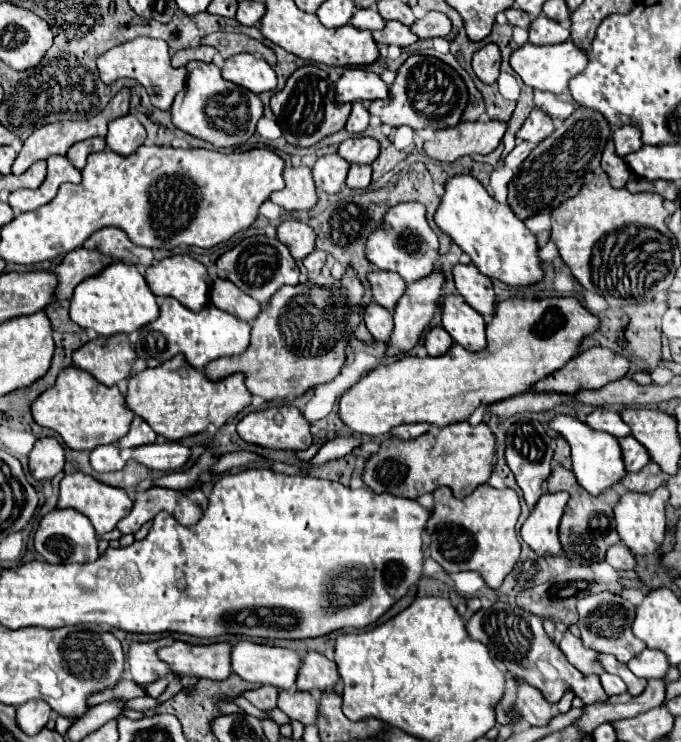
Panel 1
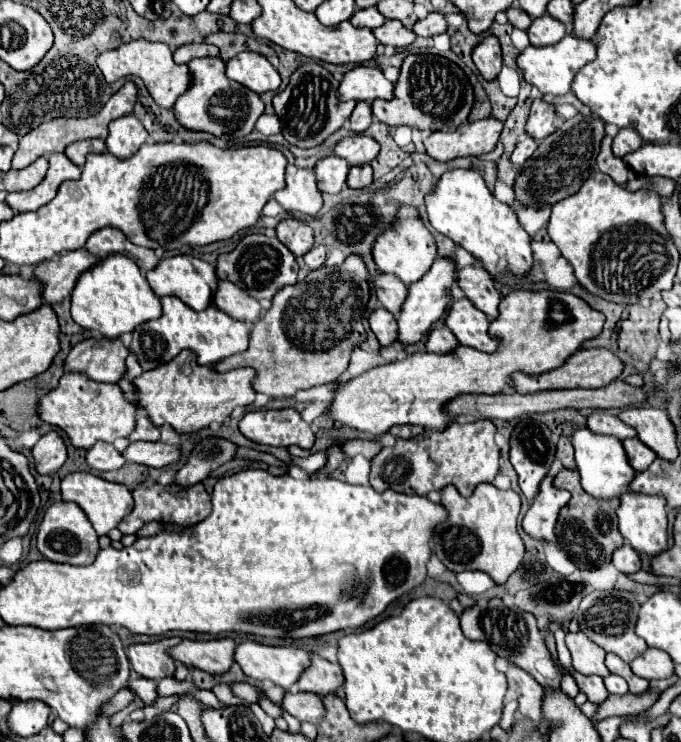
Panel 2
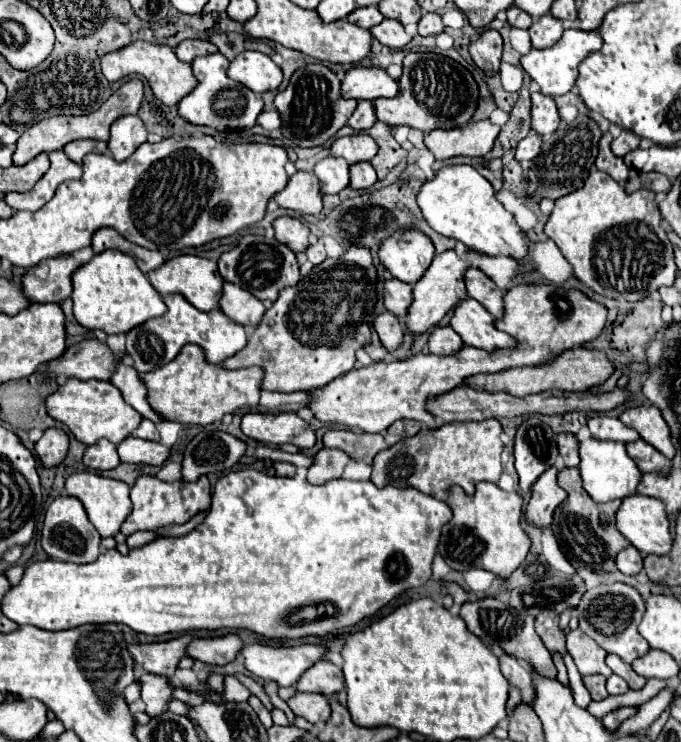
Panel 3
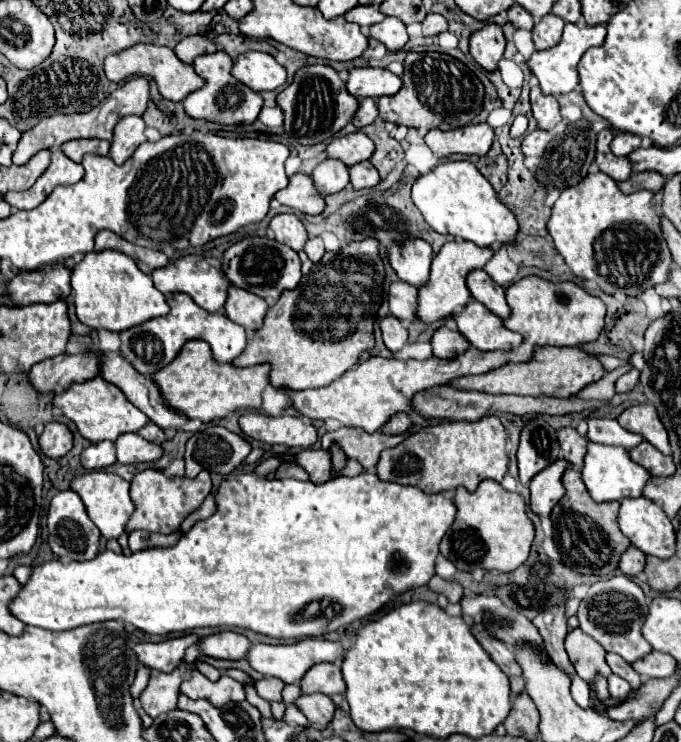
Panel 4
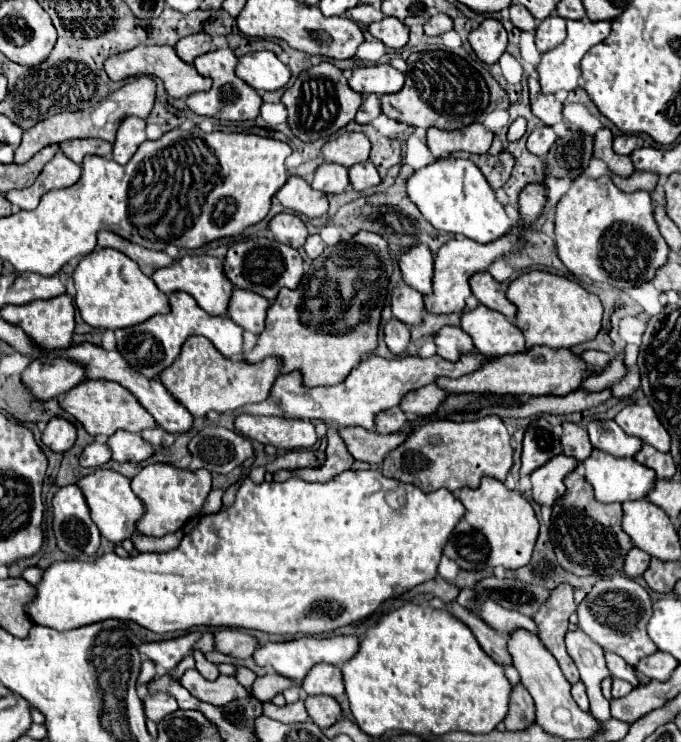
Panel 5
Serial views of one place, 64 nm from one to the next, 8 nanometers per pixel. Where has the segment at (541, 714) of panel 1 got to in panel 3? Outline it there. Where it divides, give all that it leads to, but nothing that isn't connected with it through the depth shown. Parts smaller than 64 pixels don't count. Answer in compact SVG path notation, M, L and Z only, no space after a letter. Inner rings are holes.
M494 650L494 652L500 658L500 670L506 676L506 680L520 690L522 702L528 704L528 706L534 706L536 692L534 692L534 682L532 682L530 668L524 662L520 662L520 660L516 660L516 658L500 652L500 650Z

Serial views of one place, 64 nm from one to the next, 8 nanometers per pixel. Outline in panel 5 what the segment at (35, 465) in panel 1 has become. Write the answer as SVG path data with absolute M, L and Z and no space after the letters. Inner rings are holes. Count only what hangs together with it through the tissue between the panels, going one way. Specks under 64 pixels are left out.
M52 418L42 432L42 442L48 446L52 452L68 452L76 440L76 428L64 418Z

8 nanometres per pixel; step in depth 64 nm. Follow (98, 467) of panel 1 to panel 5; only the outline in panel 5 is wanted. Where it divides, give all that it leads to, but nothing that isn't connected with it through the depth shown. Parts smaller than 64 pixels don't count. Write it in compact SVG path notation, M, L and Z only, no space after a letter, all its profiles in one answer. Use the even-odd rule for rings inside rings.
M94 440L90 446L84 448L82 456L80 456L80 464L84 468L98 468L102 464L106 464L112 458L112 450L106 444L106 440Z

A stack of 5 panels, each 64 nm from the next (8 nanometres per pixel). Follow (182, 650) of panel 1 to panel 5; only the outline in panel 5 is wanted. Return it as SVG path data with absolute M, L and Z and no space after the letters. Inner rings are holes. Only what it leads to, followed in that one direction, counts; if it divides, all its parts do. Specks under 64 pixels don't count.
M218 630L214 632L214 648L234 658L250 658L250 654L258 648L258 642L240 630Z

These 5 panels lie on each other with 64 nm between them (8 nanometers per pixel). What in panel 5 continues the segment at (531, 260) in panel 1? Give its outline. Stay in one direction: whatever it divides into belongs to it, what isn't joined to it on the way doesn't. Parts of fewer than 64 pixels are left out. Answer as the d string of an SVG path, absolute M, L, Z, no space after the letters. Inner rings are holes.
M446 158L416 170L408 178L408 196L436 230L462 234L480 244L498 240L510 234L514 228L514 222L508 218L504 206L496 200L496 194L484 180L484 174L470 160Z

